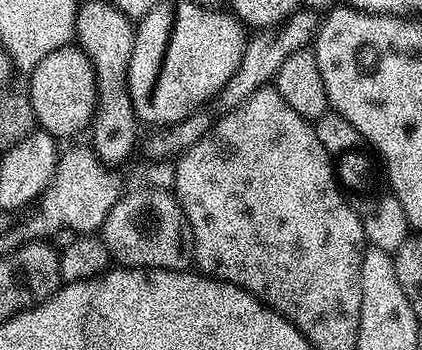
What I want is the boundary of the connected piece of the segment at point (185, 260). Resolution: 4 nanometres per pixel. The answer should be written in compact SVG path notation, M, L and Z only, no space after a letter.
M143 188L121 194L102 227L112 262L137 270L188 270L193 265L192 229L175 193Z

